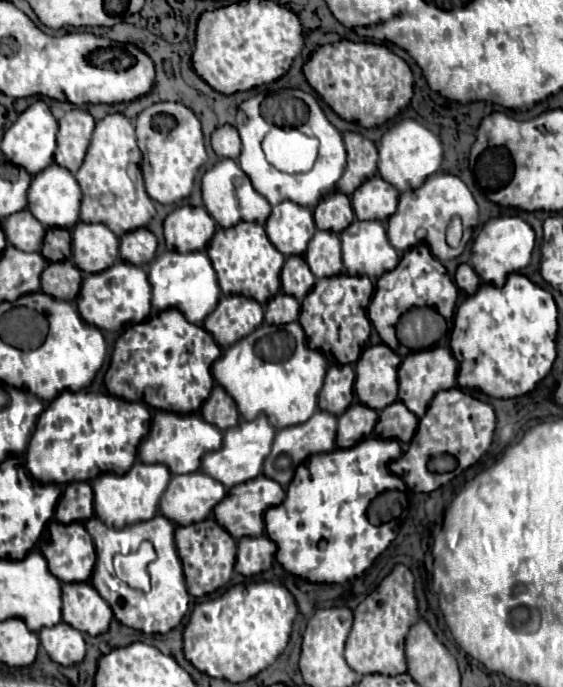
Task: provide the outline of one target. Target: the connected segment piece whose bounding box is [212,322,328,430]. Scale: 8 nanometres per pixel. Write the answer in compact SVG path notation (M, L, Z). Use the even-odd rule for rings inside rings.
M290 322L278 328L260 326L258 330L242 338L242 342L228 346L224 354L218 358L218 362L214 362L212 374L214 380L234 398L238 412L244 420L256 418L258 414L266 414L270 418L270 424L276 430L280 430L286 426L296 426L298 422L306 422L306 418L310 418L310 414L316 412L318 392L322 388L326 368L328 368L326 358L318 350L308 348L302 326L298 322ZM268 330L292 332L290 336L294 338L296 344L290 356L274 362L268 360L268 354L264 354L264 350L260 350L260 358L258 358L258 344L262 342L262 338L268 336Z

